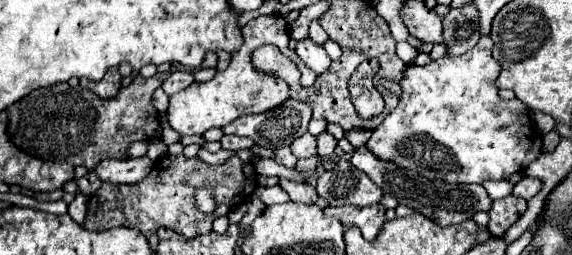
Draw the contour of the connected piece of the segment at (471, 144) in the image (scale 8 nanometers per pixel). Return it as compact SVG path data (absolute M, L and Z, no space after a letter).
M489 34L481 36L477 46L471 48L469 52L461 54L461 56L443 56L431 64L425 64L425 66L409 66L405 70L405 76L401 80L401 88L403 88L403 94L401 94L401 100L399 100L399 106L381 122L381 126L373 132L373 136L369 138L369 150L381 158L381 160L391 160L403 168L409 168L409 170L415 170L427 178L443 178L451 184L483 184L485 180L505 180L507 176L515 174L515 172L523 172L539 154L541 154L541 132L533 126L531 118L529 118L529 108L527 104L521 104L521 100L513 98L513 100L503 100L499 96L499 90L495 86L495 80L499 78L499 72L501 72L501 66L497 64L497 60L491 56L491 50L493 50L493 40Z

